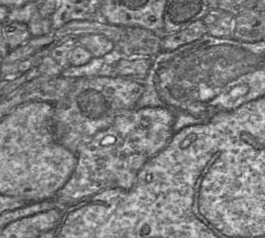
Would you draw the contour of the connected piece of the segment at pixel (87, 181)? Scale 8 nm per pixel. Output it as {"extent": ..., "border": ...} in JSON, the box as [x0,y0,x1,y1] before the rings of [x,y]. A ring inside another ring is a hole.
{"extent":[52,107,174,209],"border":[[[162,107],[132,108],[119,113],[108,128],[98,131],[89,141],[84,141],[79,146],[76,154],[77,164],[71,177],[52,198],[56,209],[76,204],[108,188],[131,189],[136,181],[138,171],[150,158],[164,149],[169,143],[173,136],[172,126],[174,120],[174,114]]]}

